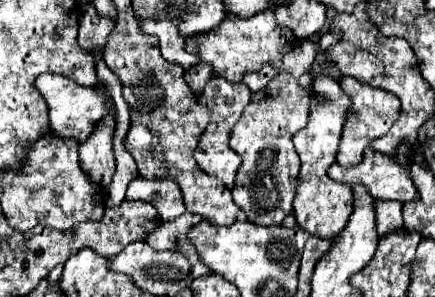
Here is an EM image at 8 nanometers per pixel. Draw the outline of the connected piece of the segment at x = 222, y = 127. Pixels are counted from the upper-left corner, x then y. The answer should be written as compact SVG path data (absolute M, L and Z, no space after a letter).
M216 77L216 79L208 81L208 85L206 85L206 89L202 93L202 99L204 99L204 103L208 105L208 111L210 111L210 125L202 133L200 143L198 143L196 151L194 151L194 157L196 157L196 163L198 163L198 167L202 171L206 171L208 175L218 177L228 189L232 189L236 171L238 171L238 167L242 163L238 153L230 149L228 139L230 139L232 127L236 125L236 121L240 119L244 107L250 101L250 95L252 95L252 91L248 89L246 83L228 83L228 81L224 81L224 77Z

